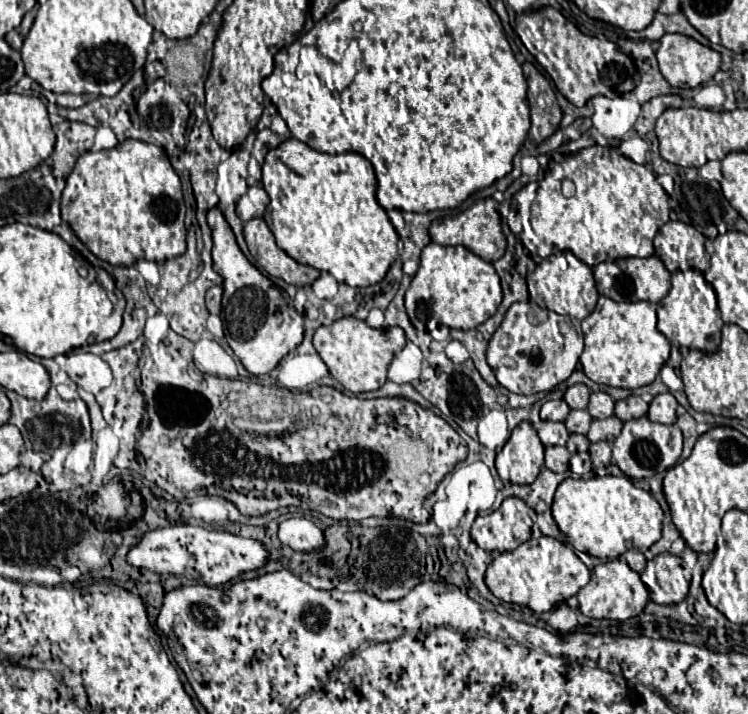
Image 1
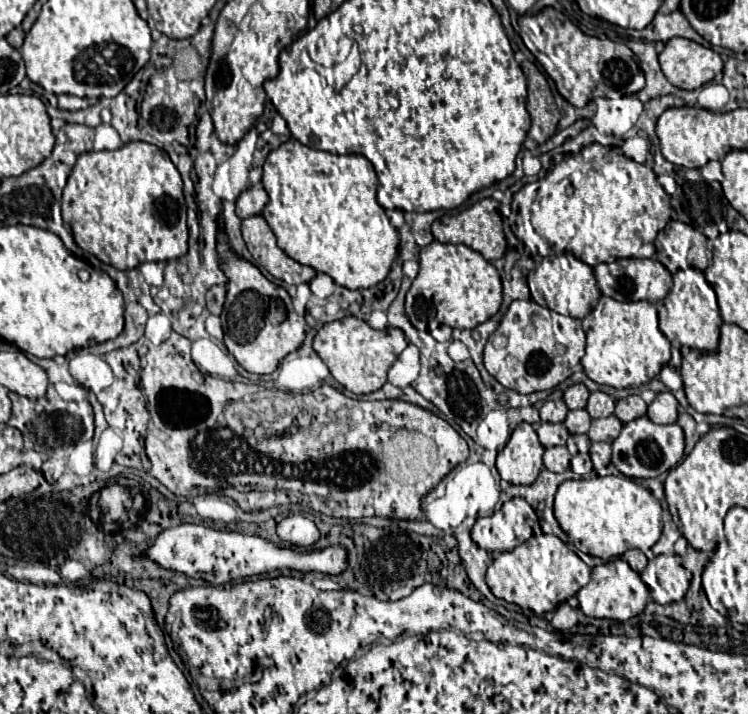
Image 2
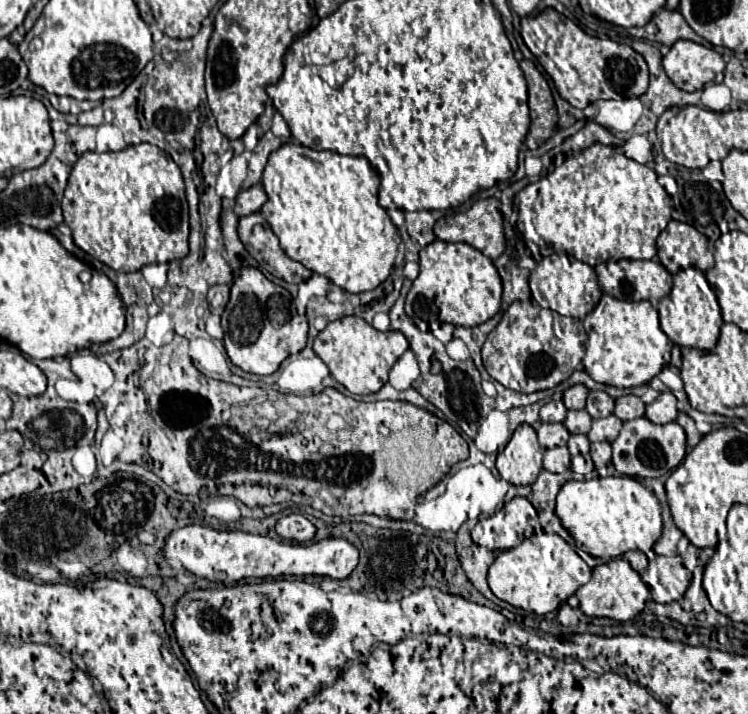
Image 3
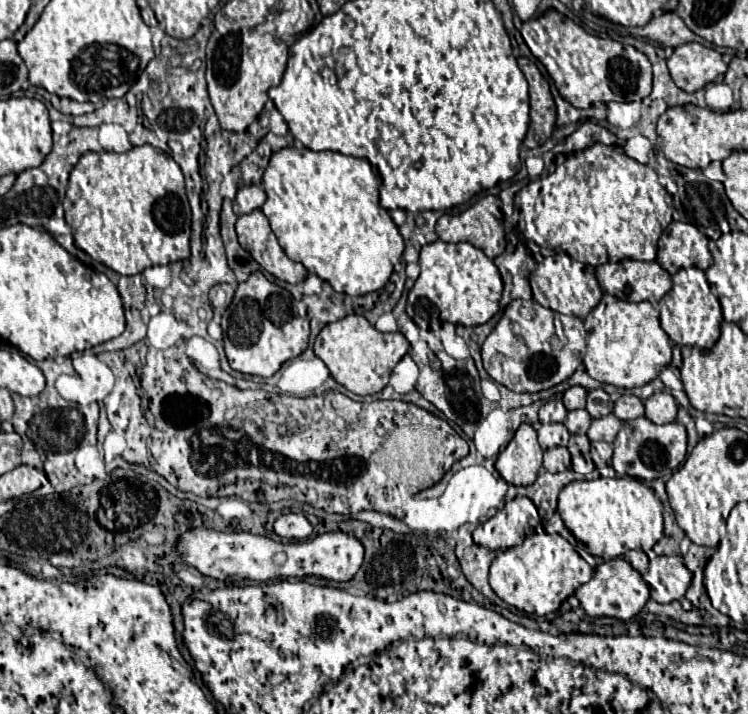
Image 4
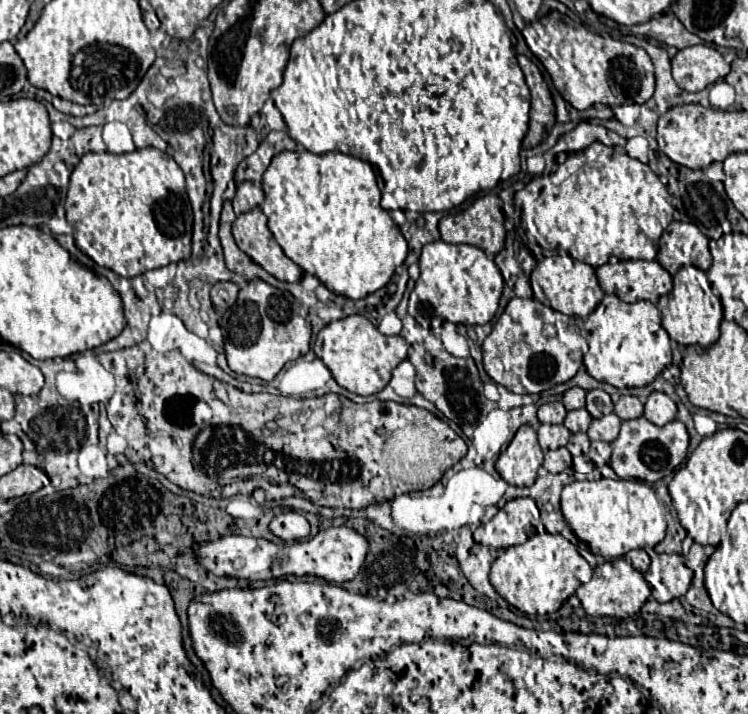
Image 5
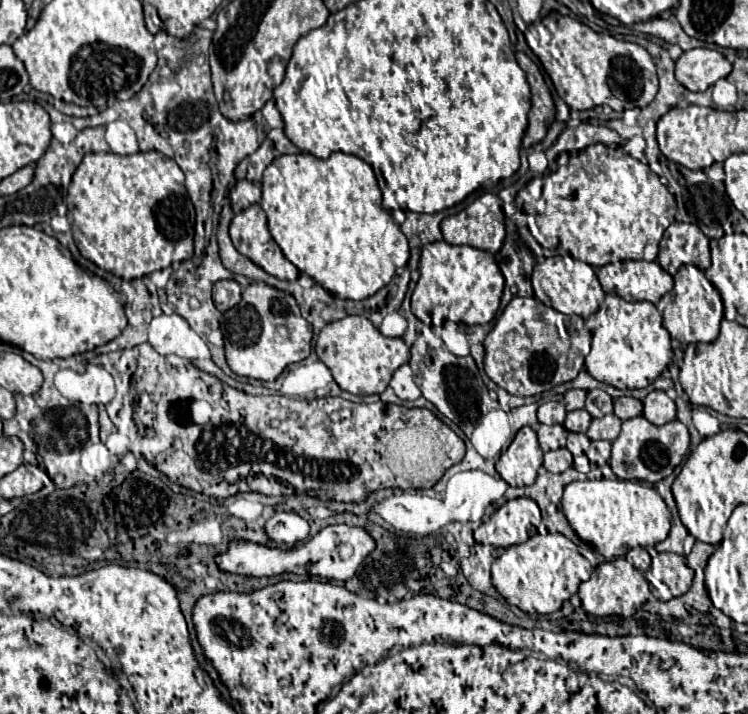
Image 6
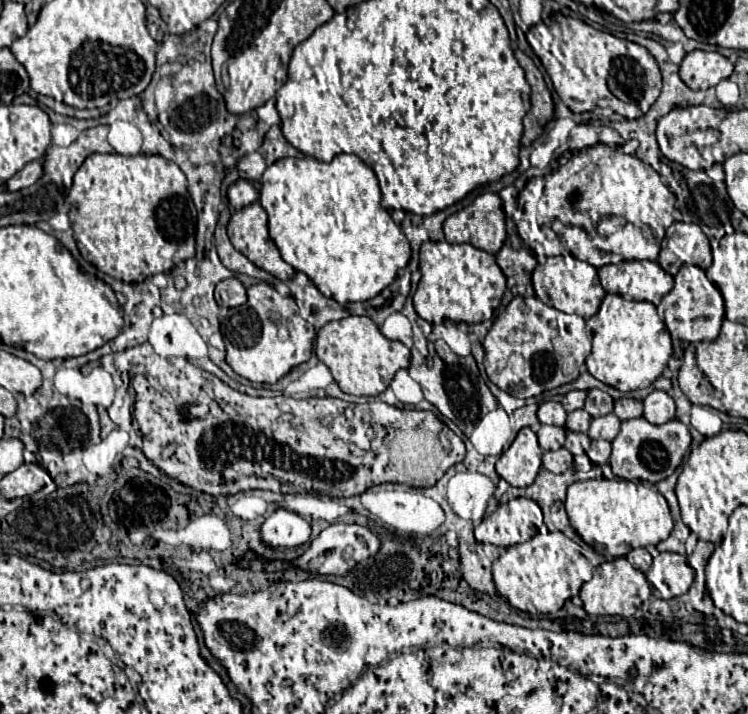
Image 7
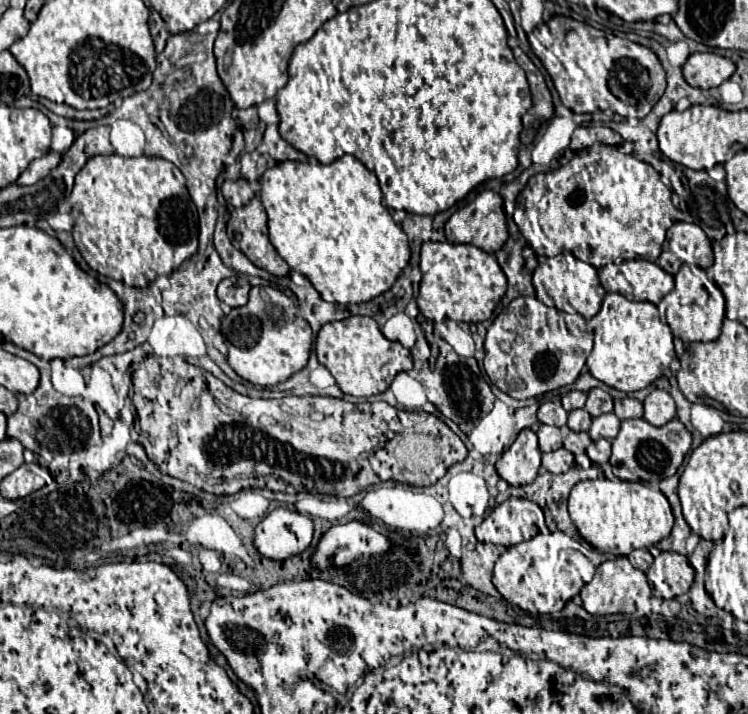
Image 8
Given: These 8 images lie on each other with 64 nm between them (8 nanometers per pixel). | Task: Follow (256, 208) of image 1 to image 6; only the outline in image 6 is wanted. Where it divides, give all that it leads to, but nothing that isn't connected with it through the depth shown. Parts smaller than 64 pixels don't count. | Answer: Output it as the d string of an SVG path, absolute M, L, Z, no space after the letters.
M240 180L232 190L230 190L230 202L232 202L232 210L240 212L246 206L252 206L256 202L260 202L260 188L254 186L248 180Z

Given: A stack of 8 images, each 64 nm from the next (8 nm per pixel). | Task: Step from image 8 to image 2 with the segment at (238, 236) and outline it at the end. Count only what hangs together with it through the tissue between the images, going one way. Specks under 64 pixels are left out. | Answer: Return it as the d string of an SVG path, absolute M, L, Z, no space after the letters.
M260 214L242 220L242 236L254 262L268 270L274 278L298 286L302 282L310 282L316 276L314 268L298 264L278 248L274 232Z

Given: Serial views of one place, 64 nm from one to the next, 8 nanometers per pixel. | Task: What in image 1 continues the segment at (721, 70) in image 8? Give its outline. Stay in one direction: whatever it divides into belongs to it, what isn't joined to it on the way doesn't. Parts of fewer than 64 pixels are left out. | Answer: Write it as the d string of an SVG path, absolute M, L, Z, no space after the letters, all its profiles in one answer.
M664 34L656 50L662 76L674 88L698 88L720 70L720 54L682 34Z

